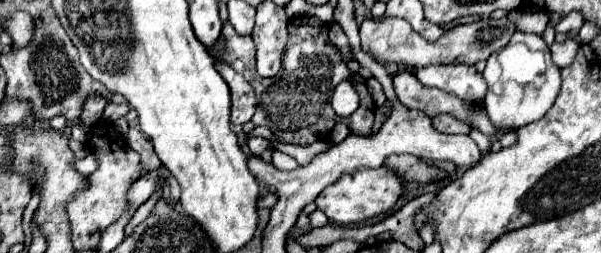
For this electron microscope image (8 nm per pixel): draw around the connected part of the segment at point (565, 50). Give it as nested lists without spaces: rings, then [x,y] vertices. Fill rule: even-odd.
[[[567,40],[567,42],[563,42],[563,44],[553,42],[553,46],[551,46],[553,62],[555,62],[559,68],[571,66],[573,60],[575,60],[575,56],[577,56],[577,50],[579,50],[579,42],[577,42],[577,40]]]

